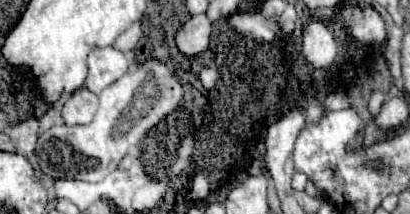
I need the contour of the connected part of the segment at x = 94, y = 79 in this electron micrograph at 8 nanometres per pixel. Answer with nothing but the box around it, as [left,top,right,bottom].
[86,47,128,93]

